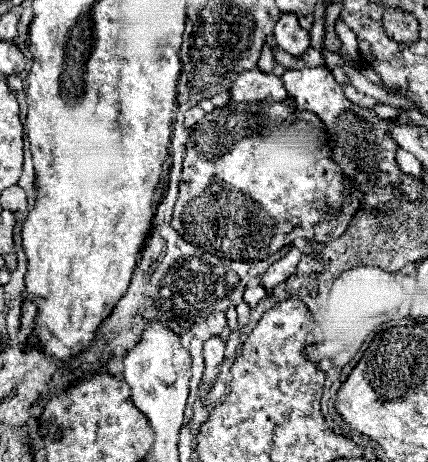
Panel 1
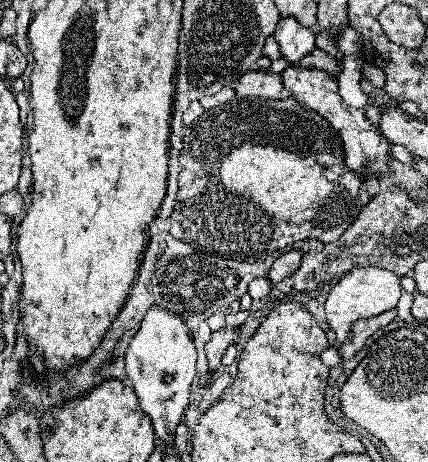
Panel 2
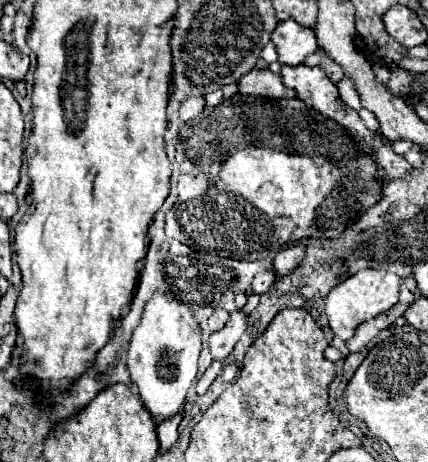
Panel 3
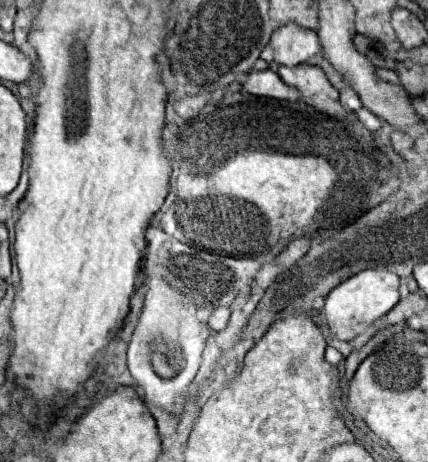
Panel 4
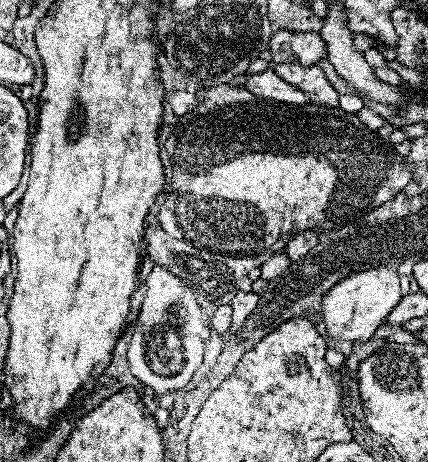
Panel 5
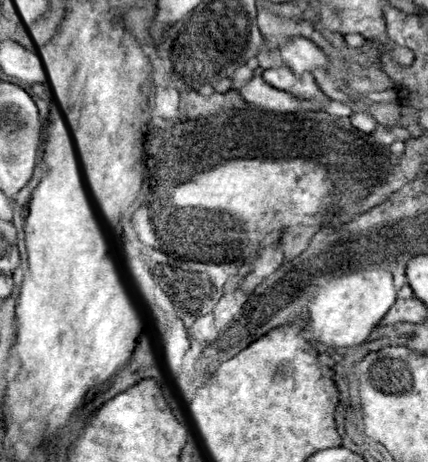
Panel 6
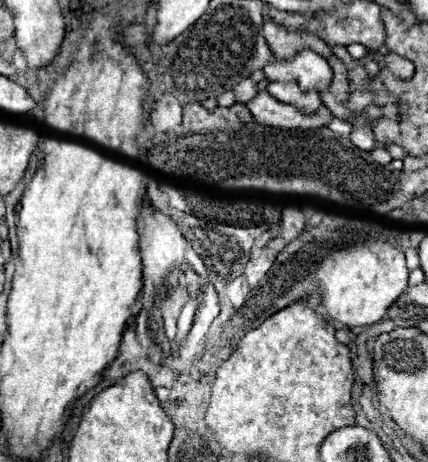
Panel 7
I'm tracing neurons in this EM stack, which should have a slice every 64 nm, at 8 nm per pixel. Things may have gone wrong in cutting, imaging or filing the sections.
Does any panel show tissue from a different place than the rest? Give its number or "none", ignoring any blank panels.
none

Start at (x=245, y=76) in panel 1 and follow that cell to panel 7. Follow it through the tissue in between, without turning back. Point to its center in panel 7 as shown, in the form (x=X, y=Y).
(x=265, y=109)

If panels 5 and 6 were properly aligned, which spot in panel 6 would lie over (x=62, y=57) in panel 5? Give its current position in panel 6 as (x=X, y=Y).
(x=53, y=61)

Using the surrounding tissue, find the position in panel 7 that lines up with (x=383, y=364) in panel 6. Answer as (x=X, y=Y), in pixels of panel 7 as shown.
(x=395, y=344)

